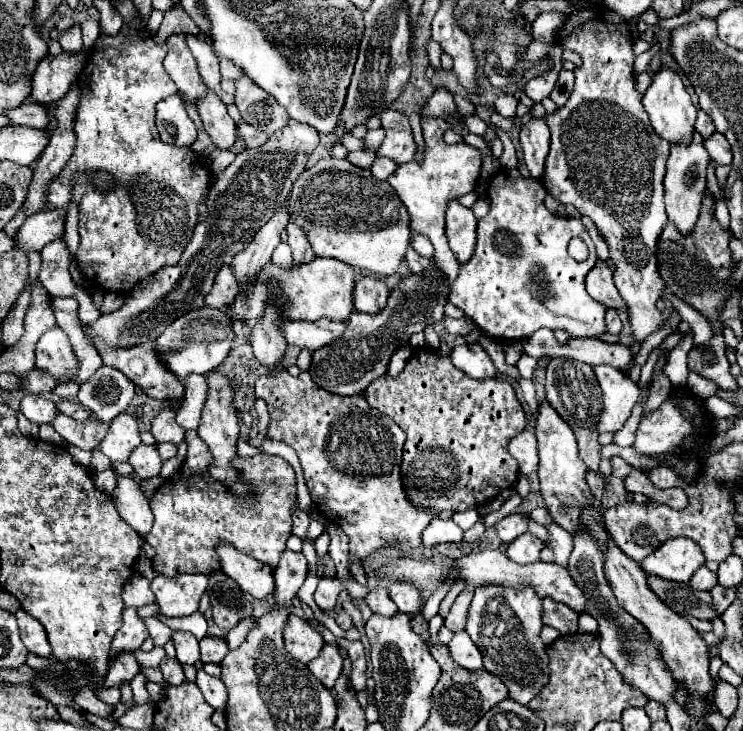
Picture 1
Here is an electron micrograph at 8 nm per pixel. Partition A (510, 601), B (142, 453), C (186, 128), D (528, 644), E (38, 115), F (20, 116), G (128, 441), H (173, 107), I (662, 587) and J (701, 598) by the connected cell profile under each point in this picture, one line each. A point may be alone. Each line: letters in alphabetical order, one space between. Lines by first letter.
A D
B
C H
E F
G
I J

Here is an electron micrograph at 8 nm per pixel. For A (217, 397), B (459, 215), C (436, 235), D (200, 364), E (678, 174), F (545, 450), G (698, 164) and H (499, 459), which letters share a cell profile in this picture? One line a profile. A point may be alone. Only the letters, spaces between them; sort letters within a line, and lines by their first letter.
A
B
C
D
E G
F
H

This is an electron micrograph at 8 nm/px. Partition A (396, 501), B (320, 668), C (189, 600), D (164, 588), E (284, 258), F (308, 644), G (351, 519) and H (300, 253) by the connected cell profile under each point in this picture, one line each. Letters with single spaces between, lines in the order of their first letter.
A G
B
C D
E
F
H

